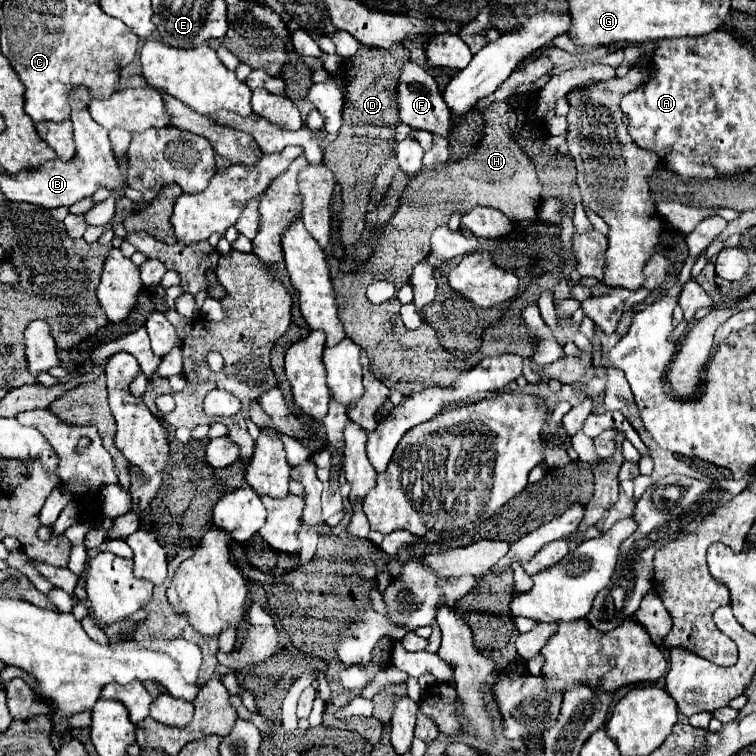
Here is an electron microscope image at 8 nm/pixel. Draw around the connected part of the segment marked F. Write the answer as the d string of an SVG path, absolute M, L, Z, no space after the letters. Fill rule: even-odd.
M406 60L402 70L400 70L396 104L400 108L400 122L404 122L412 128L418 128L418 130L428 130L428 132L448 136L448 132L452 128L452 114L448 112L448 106L444 104L442 92L438 90L438 84L432 78L432 74L426 72L422 66L418 66L412 60Z

